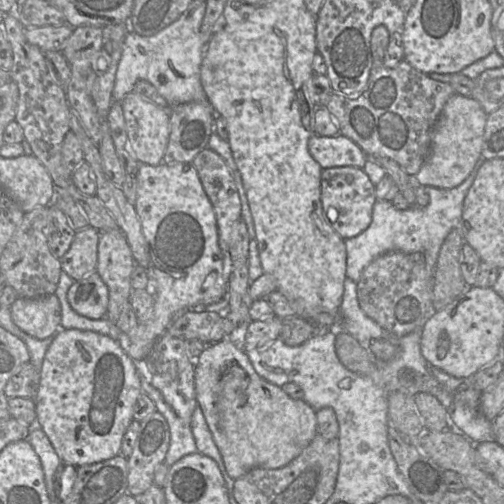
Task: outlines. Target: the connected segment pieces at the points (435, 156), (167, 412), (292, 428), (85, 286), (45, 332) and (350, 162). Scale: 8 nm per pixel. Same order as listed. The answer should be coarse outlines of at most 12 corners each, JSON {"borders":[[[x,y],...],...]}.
{"borders":[[[455,93],[415,175],[459,186],[481,156],[487,114]],[[137,365],[142,392],[154,402],[169,426],[164,461],[169,467],[197,452],[191,426],[152,386]],[[229,339],[194,384],[228,475],[278,469],[317,434],[303,399]],[[94,271],[73,282],[67,300],[79,315],[101,319],[109,290]],[[55,294],[18,297],[14,324],[34,338],[61,329]],[[314,134],[311,156],[325,168],[363,168],[367,154],[351,139]]]}

